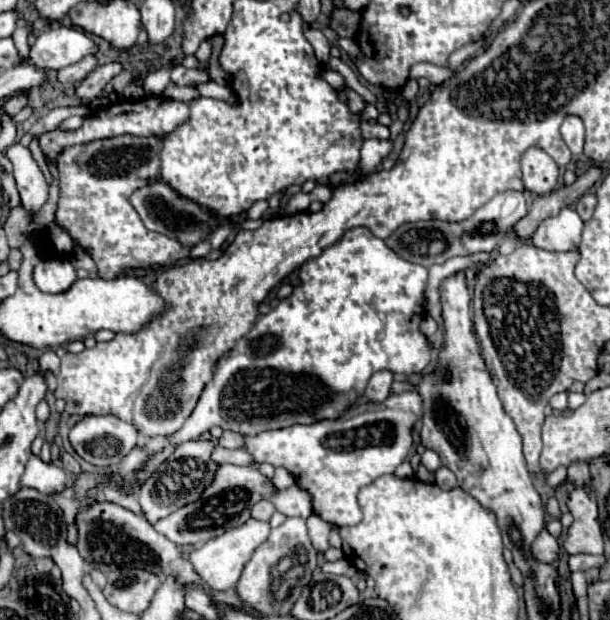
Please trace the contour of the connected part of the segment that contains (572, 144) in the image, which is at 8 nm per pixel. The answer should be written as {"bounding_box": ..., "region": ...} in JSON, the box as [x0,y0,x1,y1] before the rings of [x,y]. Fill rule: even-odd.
{"bounding_box":[561,115,585,155],"region":[[[565,115],[563,123],[561,123],[561,135],[563,135],[563,141],[567,143],[567,147],[571,149],[573,155],[581,155],[583,153],[585,127],[583,127],[581,117],[577,117],[577,115]]]}

